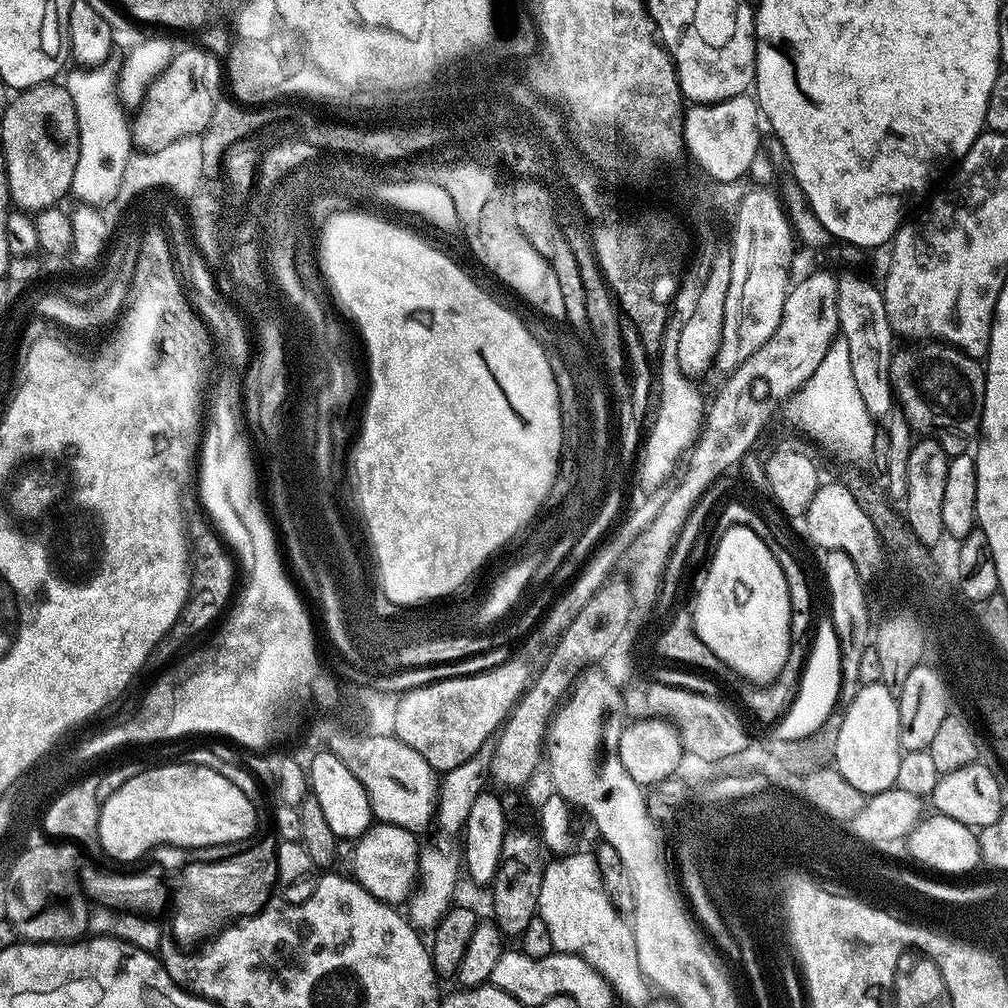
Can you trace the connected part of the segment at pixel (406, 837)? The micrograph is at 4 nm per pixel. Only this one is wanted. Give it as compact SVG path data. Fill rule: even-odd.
M373 823L372 827L355 841L357 849L352 870L354 878L384 904L403 905L409 899L418 879L421 845L416 844L416 840L417 833L397 824Z

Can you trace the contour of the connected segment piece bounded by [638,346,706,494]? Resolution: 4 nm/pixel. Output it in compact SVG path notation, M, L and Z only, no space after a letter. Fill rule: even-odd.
M665 346L658 353L660 359L660 401L654 404L654 415L651 417L652 429L647 429L646 439L638 452L638 484L645 493L652 494L672 476L676 463L685 459L689 448L696 442L706 420L706 400L700 393L695 379L685 372L678 360L675 346ZM656 412L656 417L655 416ZM684 456L684 457L683 457Z

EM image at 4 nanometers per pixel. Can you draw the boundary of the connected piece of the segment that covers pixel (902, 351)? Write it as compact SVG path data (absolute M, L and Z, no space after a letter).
M920 342L917 348L900 348L893 351L888 363L888 378L892 384L895 403L909 428L917 437L936 440L949 458L969 451L980 435L980 420L984 416L985 369L981 361L973 360L965 352L943 342Z

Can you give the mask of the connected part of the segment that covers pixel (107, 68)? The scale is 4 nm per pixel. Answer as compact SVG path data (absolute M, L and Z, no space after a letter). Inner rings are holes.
M113 47L103 63L87 68L78 66L72 71L69 69L64 78L65 88L75 104L79 128L79 156L71 195L76 196L83 205L91 206L108 198L118 186L125 183L130 156L134 153L130 120L128 122L126 118L128 114L117 90L117 76L124 57L123 49Z

